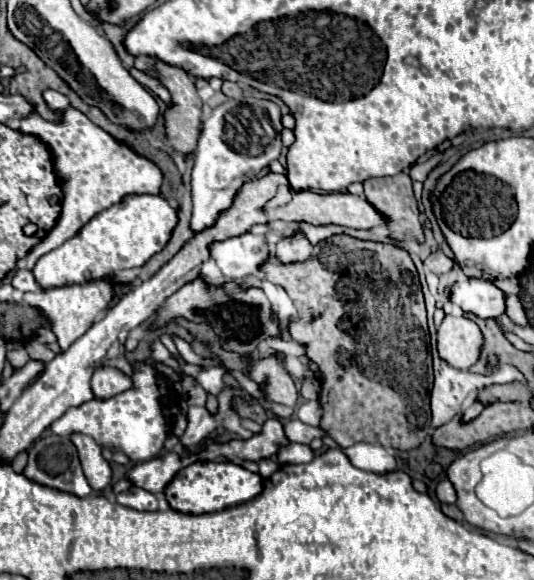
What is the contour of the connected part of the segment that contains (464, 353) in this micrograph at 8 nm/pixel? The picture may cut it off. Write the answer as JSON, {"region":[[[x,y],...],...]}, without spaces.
{"region":[[[446,315],[438,327],[438,355],[456,369],[470,369],[480,353],[482,333],[478,325],[466,317]]]}

